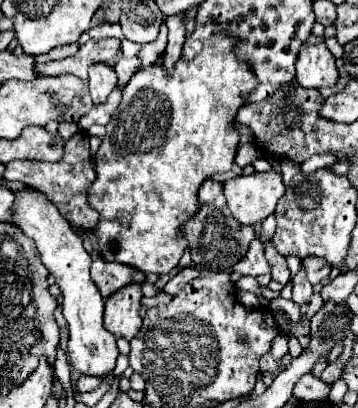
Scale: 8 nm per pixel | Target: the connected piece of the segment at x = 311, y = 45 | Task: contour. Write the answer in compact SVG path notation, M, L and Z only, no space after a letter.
M310 36L300 48L296 60L296 80L302 88L324 88L338 82L336 58L330 54L322 38Z

